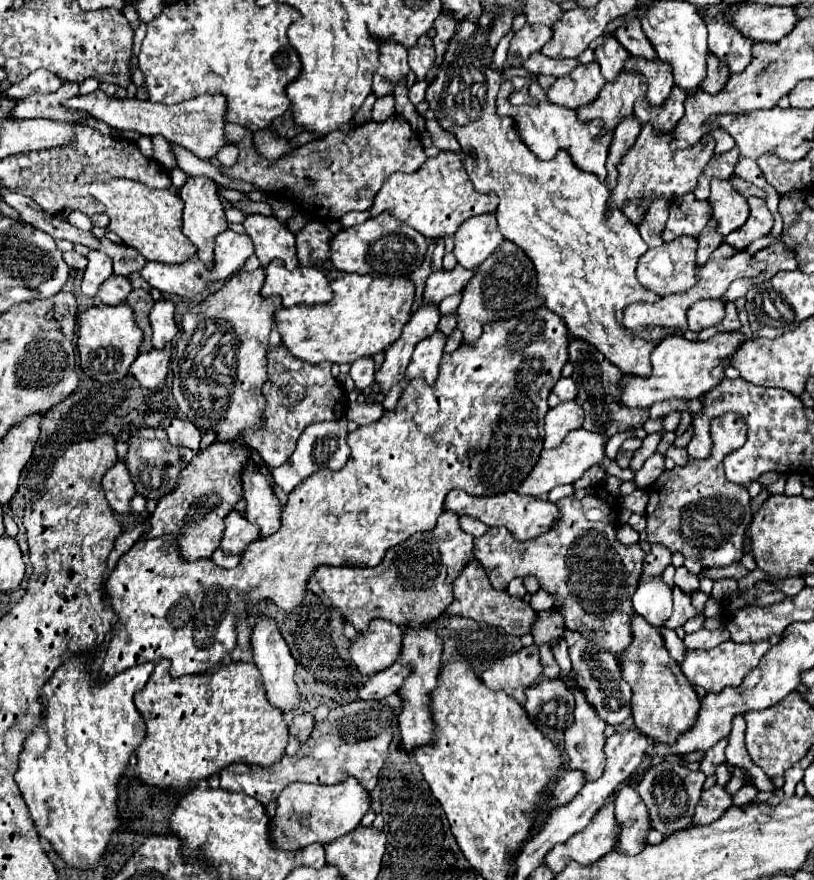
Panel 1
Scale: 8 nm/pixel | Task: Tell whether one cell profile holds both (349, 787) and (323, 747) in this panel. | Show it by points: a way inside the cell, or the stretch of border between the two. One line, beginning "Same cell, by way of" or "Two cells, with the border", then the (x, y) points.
Two cells, with the border (285, 789), (285, 787), (296, 782), (332, 785), (342, 781), (346, 776), (353, 776), (370, 792)

